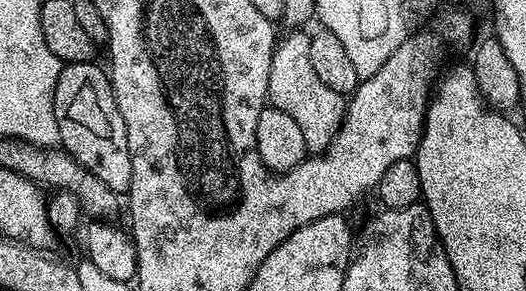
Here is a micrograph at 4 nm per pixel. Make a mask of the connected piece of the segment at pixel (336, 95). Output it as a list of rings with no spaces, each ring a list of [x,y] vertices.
[[[294,28],[286,33],[283,38],[281,35],[277,39],[274,47],[266,96],[269,105],[280,108],[280,112],[288,112],[288,116],[296,120],[296,124],[304,131],[307,151],[321,152],[342,126],[347,99],[340,92],[332,92],[332,88],[328,88],[328,84],[323,84],[320,76],[316,76],[312,68],[310,34],[302,28]]]

